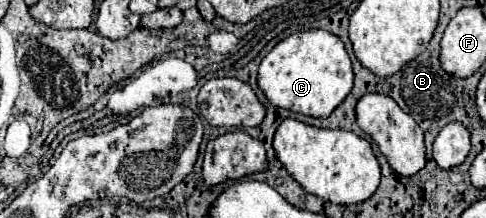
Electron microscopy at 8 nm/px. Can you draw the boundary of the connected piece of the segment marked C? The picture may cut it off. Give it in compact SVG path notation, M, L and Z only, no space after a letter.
M307 30L281 40L259 66L259 88L273 106L327 118L351 92L353 68L345 44L327 30Z

